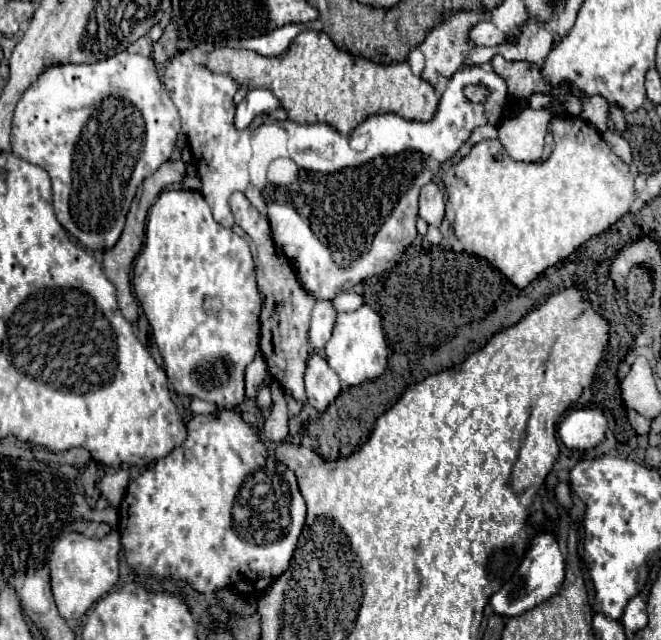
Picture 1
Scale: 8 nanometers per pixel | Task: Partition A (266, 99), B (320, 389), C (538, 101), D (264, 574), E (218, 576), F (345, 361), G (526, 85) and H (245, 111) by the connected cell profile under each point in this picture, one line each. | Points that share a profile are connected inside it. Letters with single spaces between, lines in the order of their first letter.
A H
B
C
D E
F
G

